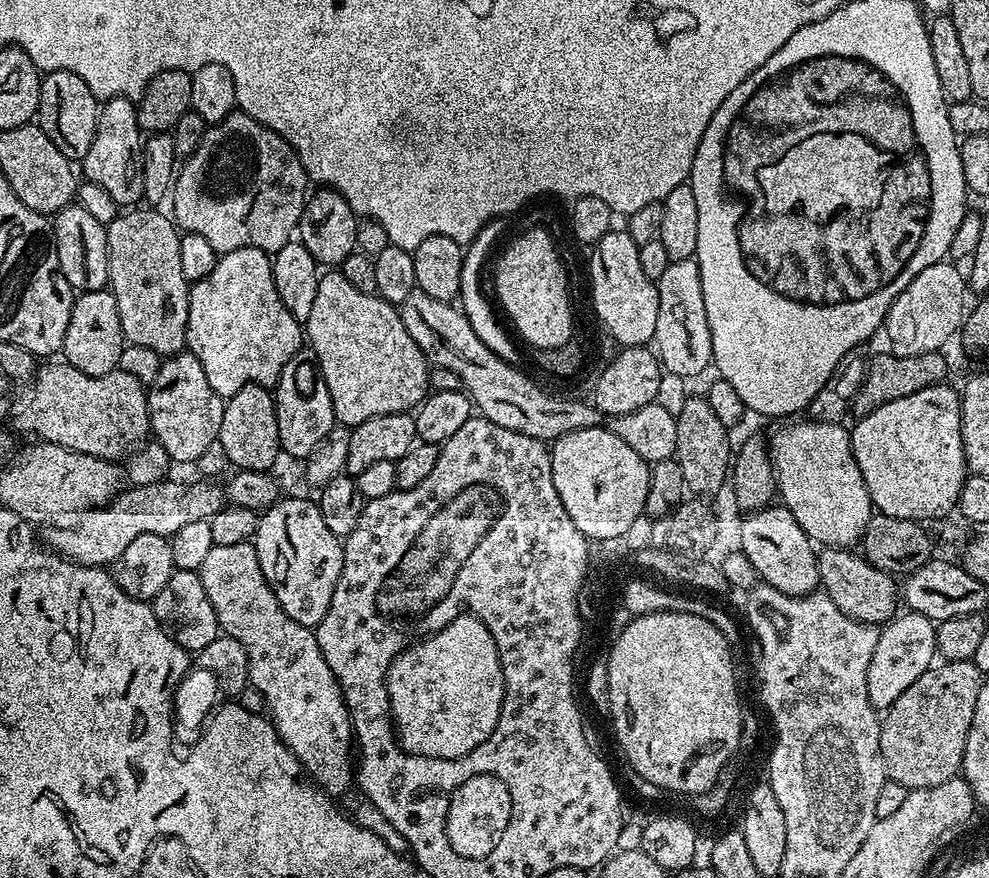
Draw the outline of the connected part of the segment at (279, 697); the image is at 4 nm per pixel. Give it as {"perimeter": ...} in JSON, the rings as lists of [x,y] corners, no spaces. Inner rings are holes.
{"perimeter":[[[255,543],[238,546],[214,545],[206,557],[206,562],[202,562],[199,573],[202,586],[206,590],[206,598],[210,598],[210,606],[214,606],[220,632],[242,642],[246,650],[249,685],[256,687],[264,695],[266,712],[274,731],[280,735],[282,742],[286,742],[294,758],[298,758],[301,769],[329,796],[340,798],[354,784],[352,719],[348,707],[344,705],[344,695],[340,693],[340,687],[334,678],[334,670],[330,670],[330,666],[326,666],[326,658],[322,658],[315,631],[294,622],[290,614],[280,609],[270,582],[266,582],[266,574],[262,574]]]}

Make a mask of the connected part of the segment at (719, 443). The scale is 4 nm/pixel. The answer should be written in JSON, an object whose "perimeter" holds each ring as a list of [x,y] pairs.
{"perimeter":[[[696,394],[689,395],[688,400],[682,407],[682,412],[678,413],[675,416],[675,418],[677,424],[677,446],[674,458],[682,466],[682,478],[684,479],[685,489],[687,489],[687,491],[691,493],[693,497],[712,498],[712,495],[714,495],[715,492],[718,491],[719,488],[723,486],[723,484],[725,487],[726,481],[729,479],[730,476],[730,465],[734,459],[734,444],[732,448],[731,442],[728,441],[728,436],[730,436],[730,429],[724,425],[724,423],[722,422],[722,418],[718,418],[718,414],[714,414],[714,410],[710,410],[710,402],[703,395],[700,396],[696,396]]]}

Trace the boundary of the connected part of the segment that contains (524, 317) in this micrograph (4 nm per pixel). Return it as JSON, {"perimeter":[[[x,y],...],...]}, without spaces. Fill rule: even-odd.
{"perimeter":[[[544,228],[539,231],[527,229],[505,250],[496,264],[496,296],[503,315],[512,319],[515,335],[521,341],[528,340],[531,347],[551,344],[561,345],[569,336],[567,299],[564,278],[558,252],[554,250],[554,236]]]}

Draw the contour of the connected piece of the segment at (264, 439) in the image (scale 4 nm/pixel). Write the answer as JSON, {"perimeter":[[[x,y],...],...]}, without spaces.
{"perimeter":[[[247,384],[238,390],[238,394],[227,397],[224,413],[222,414],[222,426],[220,427],[220,438],[222,447],[226,450],[229,465],[233,469],[245,472],[268,472],[276,464],[276,459],[281,459],[280,439],[278,438],[278,414],[276,413],[276,401],[273,393],[262,384]]]}

